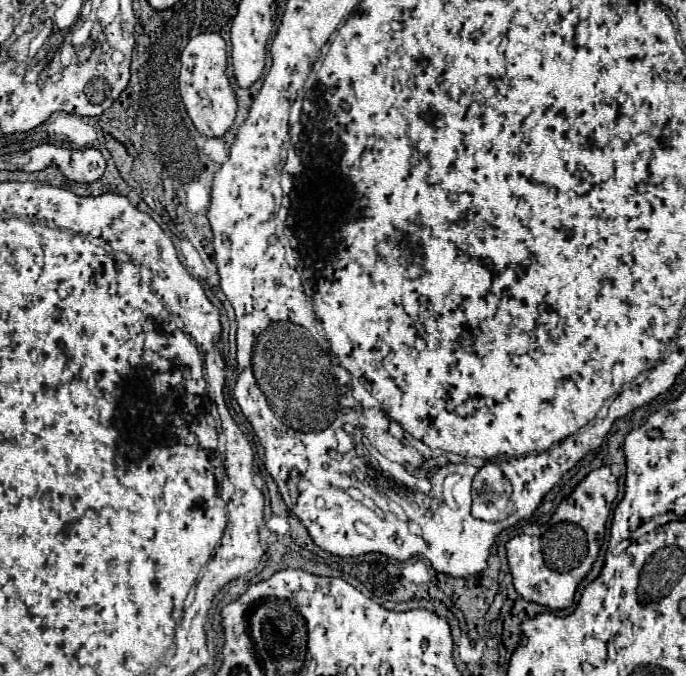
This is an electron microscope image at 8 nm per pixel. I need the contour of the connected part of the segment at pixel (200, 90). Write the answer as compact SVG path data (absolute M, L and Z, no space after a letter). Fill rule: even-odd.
M201 33L193 37L181 53L179 93L183 97L183 103L187 107L193 125L205 137L223 137L231 129L237 113L237 97L225 73L227 63L225 49L227 49L225 41L217 33Z

